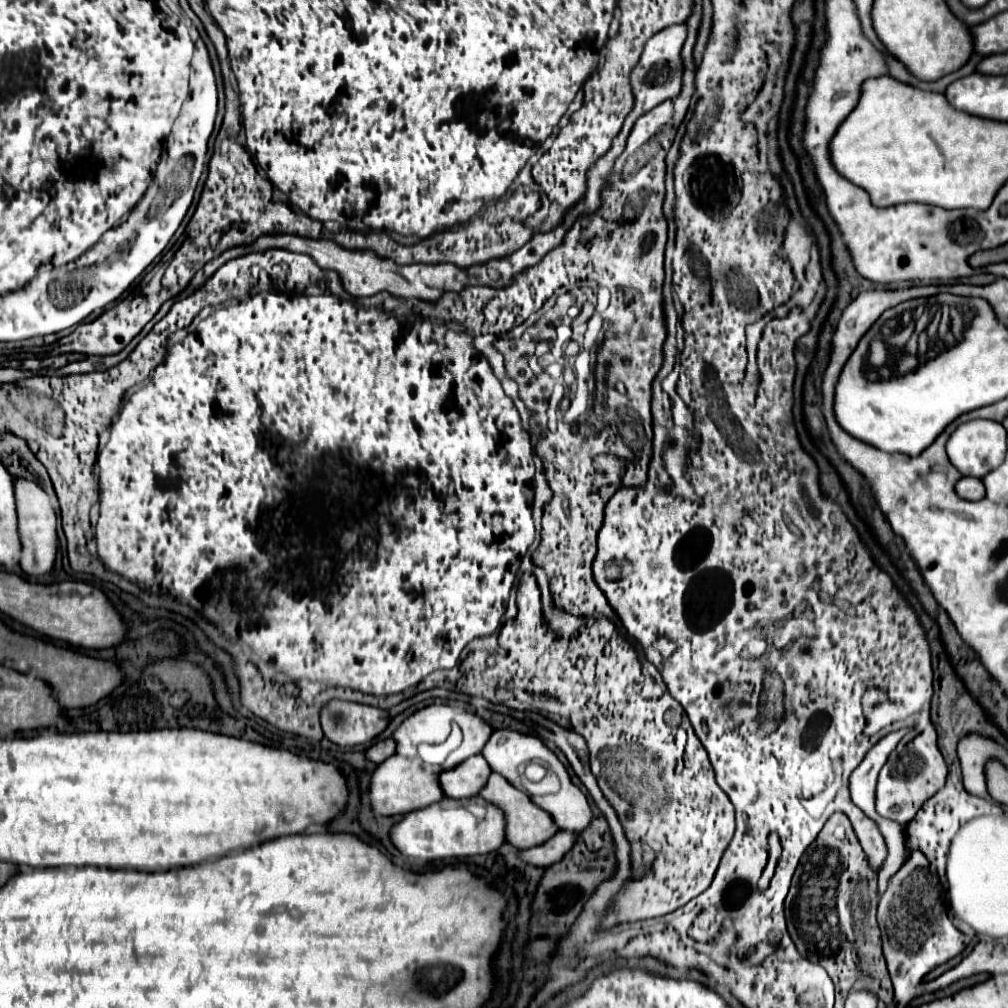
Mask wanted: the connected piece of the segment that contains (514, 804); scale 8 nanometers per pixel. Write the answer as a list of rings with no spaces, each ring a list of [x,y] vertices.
[[[497,772],[491,774],[487,786],[483,788],[481,796],[485,800],[491,800],[493,804],[499,804],[505,812],[505,818],[507,818],[507,842],[521,848],[521,850],[527,850],[527,848],[533,848],[533,846],[539,846],[543,842],[547,842],[549,838],[553,838],[557,832],[559,832],[559,826],[555,824],[555,820],[551,818],[549,812],[543,812],[527,792],[521,792],[517,788],[513,788],[507,780],[503,780],[503,776],[499,776]]]

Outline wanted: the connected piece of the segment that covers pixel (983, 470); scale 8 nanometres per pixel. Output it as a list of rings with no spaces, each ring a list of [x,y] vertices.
[[[971,420],[961,426],[951,434],[947,442],[947,454],[949,460],[955,464],[955,468],[965,474],[965,476],[975,476],[983,478],[991,470],[995,470],[1003,460],[1007,452],[1007,430],[1003,428],[1001,422],[995,420]]]

